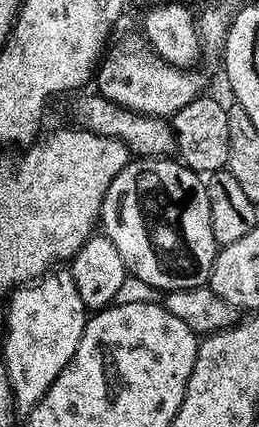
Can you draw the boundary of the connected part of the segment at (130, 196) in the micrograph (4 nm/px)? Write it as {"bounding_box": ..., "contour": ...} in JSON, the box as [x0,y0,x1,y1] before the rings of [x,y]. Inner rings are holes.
{"bounding_box":[99,157,219,291],"contour":[[[169,157],[130,160],[123,171],[115,175],[111,187],[107,187],[99,225],[104,236],[109,237],[119,250],[126,274],[143,279],[144,283],[160,291],[208,286],[219,248],[215,231],[211,231],[211,199],[207,199],[202,174],[187,168],[180,160]]]}

